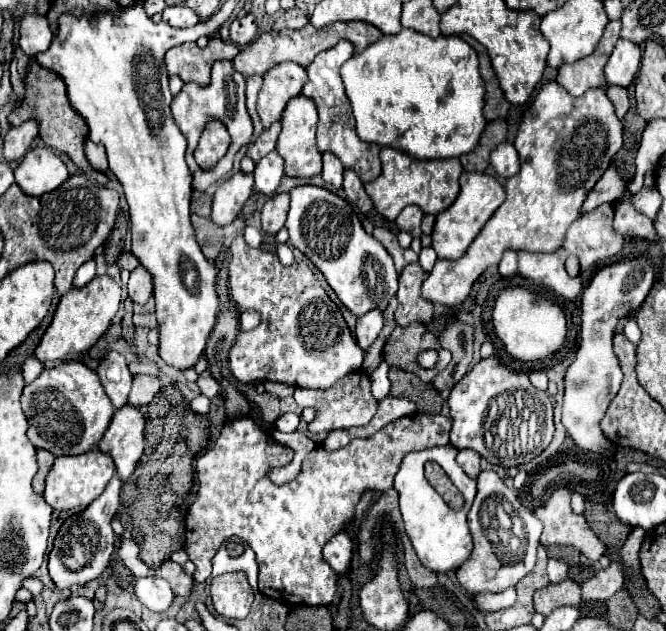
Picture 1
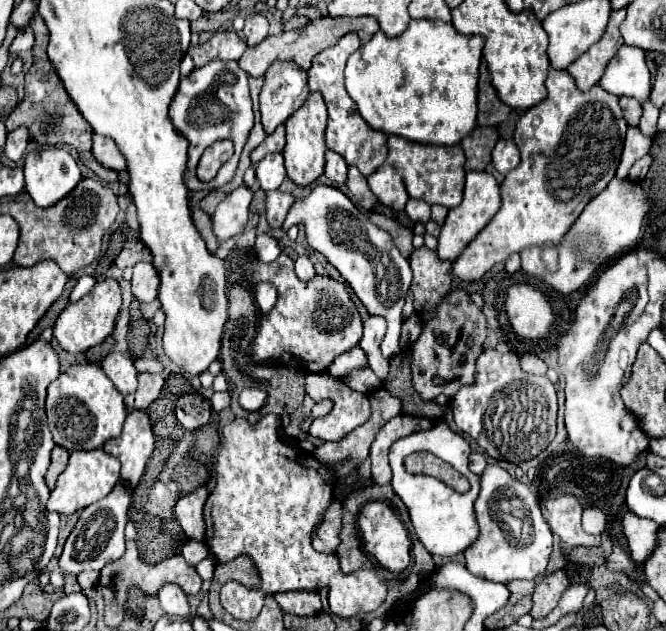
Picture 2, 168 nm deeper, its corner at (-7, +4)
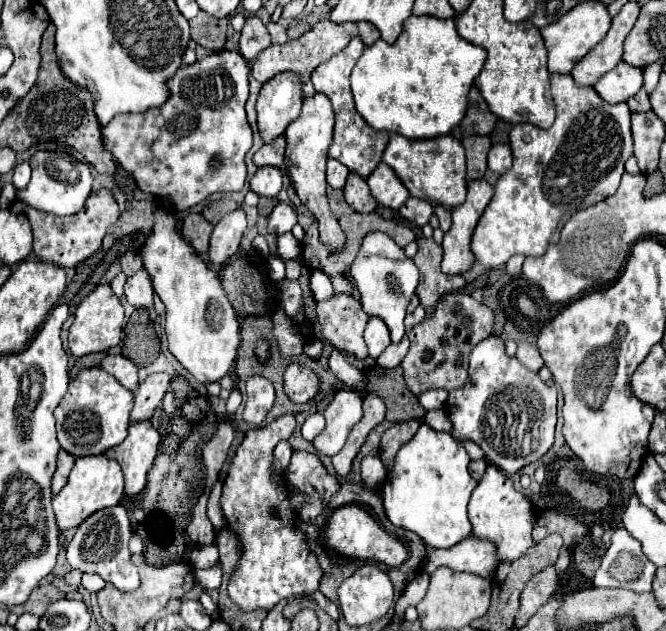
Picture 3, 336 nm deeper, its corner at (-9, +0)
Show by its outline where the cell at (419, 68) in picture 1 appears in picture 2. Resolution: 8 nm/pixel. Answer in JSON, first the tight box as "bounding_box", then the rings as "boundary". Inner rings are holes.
{"bounding_box":[346,21,484,145],"boundary":[[[410,21],[408,29],[398,37],[376,33],[366,45],[350,55],[346,63],[346,91],[358,105],[364,121],[386,135],[398,135],[424,145],[458,145],[474,127],[478,115],[478,67],[482,59],[484,37],[460,35],[450,23],[442,21]]]}

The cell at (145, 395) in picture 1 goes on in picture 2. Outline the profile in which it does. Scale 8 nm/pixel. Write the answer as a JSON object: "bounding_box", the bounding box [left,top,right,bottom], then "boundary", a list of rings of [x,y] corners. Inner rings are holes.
{"bounding_box":[126,373,164,409],"boundary":[[[140,373],[138,389],[132,395],[126,395],[128,409],[148,409],[148,405],[160,395],[164,387],[164,377],[156,373]]]}

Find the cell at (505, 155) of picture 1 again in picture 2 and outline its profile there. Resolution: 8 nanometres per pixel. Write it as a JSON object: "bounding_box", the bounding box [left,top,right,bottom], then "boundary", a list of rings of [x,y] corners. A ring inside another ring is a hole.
{"bounding_box":[492,139,520,175],"boundary":[[[500,139],[492,151],[492,163],[496,171],[504,175],[516,169],[520,165],[520,153],[518,153],[516,143],[512,139]]]}

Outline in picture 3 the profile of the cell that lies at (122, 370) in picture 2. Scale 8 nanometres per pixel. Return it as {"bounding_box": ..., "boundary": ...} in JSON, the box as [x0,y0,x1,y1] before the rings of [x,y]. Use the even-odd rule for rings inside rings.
{"bounding_box":[100,355,138,391],"boundary":[[[106,355],[100,367],[110,375],[114,375],[118,383],[124,385],[126,389],[134,391],[138,387],[138,367],[132,361],[128,361],[124,355]]]}

